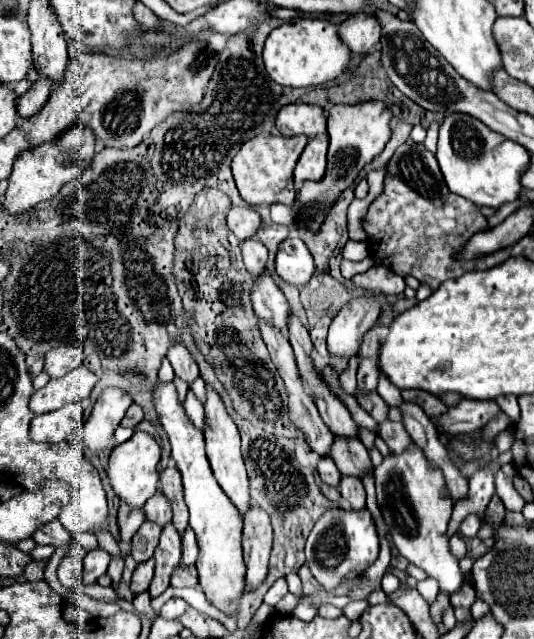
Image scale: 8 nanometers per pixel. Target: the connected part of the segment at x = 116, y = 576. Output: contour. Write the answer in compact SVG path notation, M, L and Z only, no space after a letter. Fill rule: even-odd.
M112 559L110 567L108 567L108 575L112 577L112 589L118 587L120 579L122 579L122 569L124 569L124 561L120 561L120 559Z

